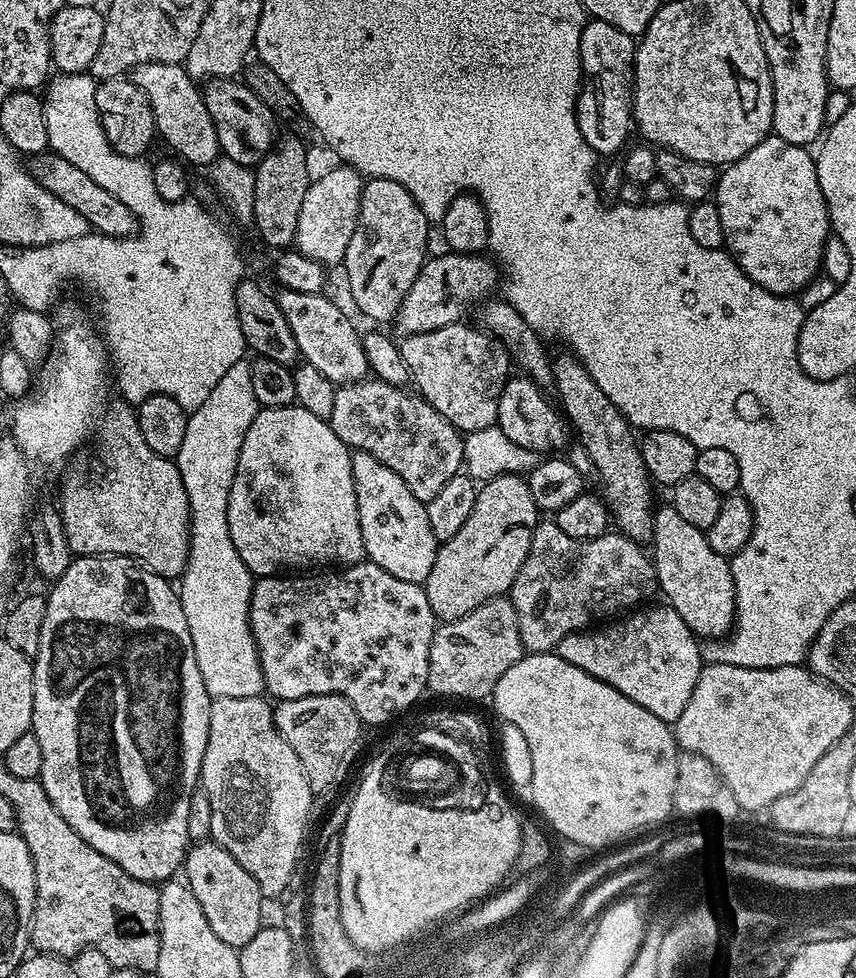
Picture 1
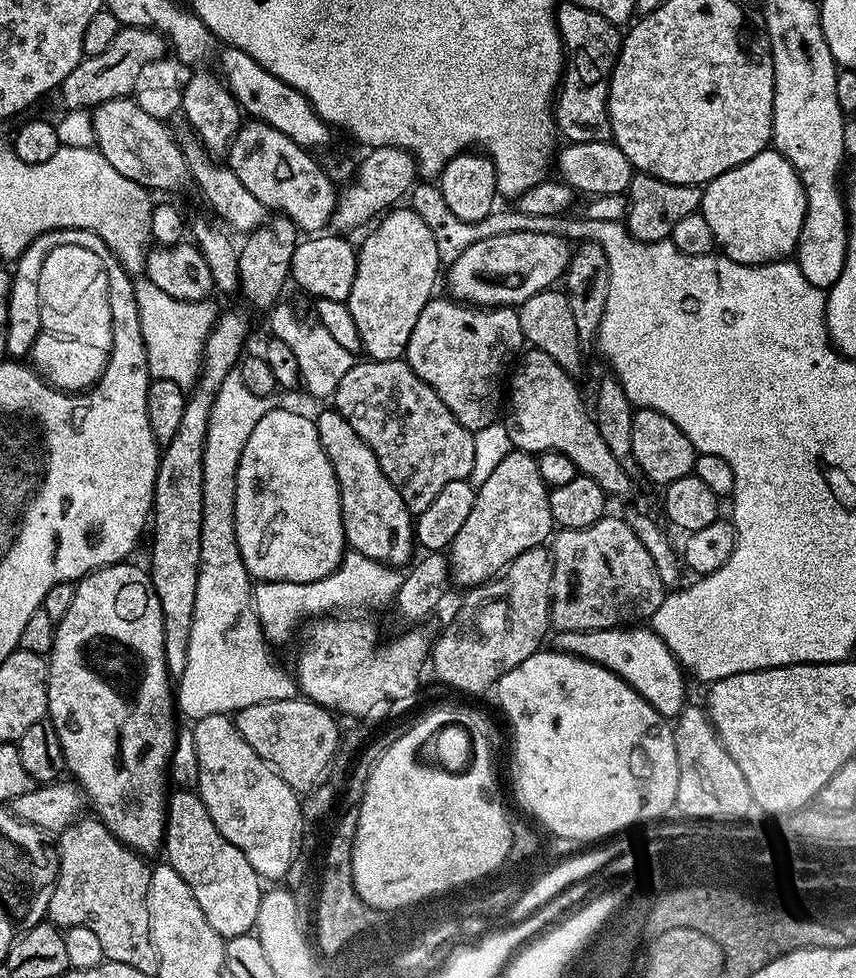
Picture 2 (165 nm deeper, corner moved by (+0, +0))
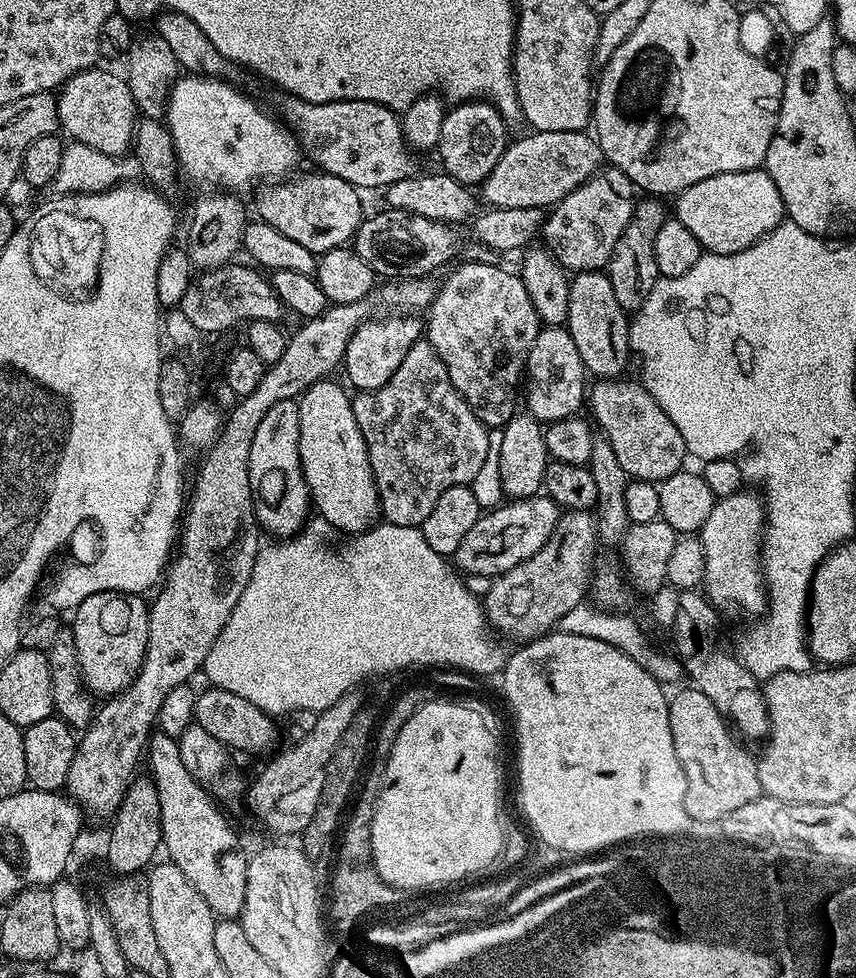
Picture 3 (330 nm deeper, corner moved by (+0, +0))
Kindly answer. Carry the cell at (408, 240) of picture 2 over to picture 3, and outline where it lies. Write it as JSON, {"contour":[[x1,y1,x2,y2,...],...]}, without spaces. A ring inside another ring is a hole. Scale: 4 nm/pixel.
{"contour":[[412,314,399,315,388,316,385,320,369,318,358,326,358,330,350,338,342,361,342,372,348,375,347,383,352,383,356,392,373,392,386,386,386,382,394,378,394,370,402,366,402,358,406,358,410,346,421,339,421,321,419,324,416,321,419,319]]}

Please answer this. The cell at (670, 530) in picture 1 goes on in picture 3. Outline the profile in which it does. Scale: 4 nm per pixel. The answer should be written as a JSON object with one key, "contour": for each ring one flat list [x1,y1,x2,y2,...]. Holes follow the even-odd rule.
{"contour":[[607,271,578,272,570,280,570,310,567,330,578,346,584,370,596,380,614,380,625,375,624,367,630,360,628,342,629,313,618,306,614,286,610,286]]}

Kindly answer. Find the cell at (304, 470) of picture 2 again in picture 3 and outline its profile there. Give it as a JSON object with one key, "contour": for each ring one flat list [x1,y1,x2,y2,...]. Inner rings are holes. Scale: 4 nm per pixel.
{"contour":[[283,400,274,405,262,417,262,422,254,430,254,442,250,442,250,490,252,503,256,506,256,523,272,538,292,538,305,527,304,519,310,512,310,497,302,462,298,454,298,404,296,400]]}

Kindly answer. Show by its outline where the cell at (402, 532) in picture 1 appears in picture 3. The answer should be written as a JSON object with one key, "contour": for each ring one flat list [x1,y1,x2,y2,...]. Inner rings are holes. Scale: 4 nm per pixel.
{"contour":[[332,378,319,380,304,391,298,400,298,454,306,478,311,503,320,511,320,516,328,524,341,528,346,534,359,534,368,531,381,519,380,499,370,470,370,458,362,430,358,430,358,418,354,418,352,396,344,393,343,383,335,384]]}

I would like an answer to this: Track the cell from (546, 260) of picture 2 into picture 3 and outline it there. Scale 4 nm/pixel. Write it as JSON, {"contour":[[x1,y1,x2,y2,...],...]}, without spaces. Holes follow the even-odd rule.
{"contour":[[601,167,594,176,578,186,573,192,566,194,547,213,542,229,542,237,544,236,545,240,543,243,552,253,552,257,569,273,595,272,607,269,610,254,614,254,614,246,618,242,618,238,622,238,622,230,626,230,626,222,630,222,637,203,638,192,630,182,630,178,626,178,626,174,622,174,622,170,617,168]]}

